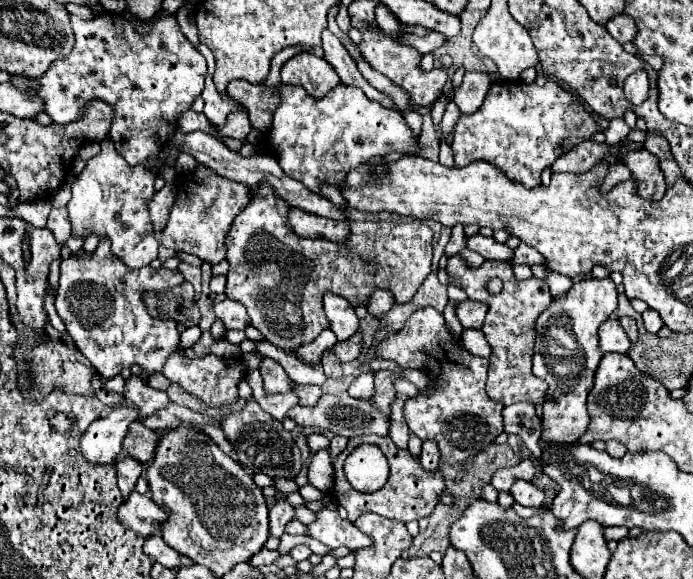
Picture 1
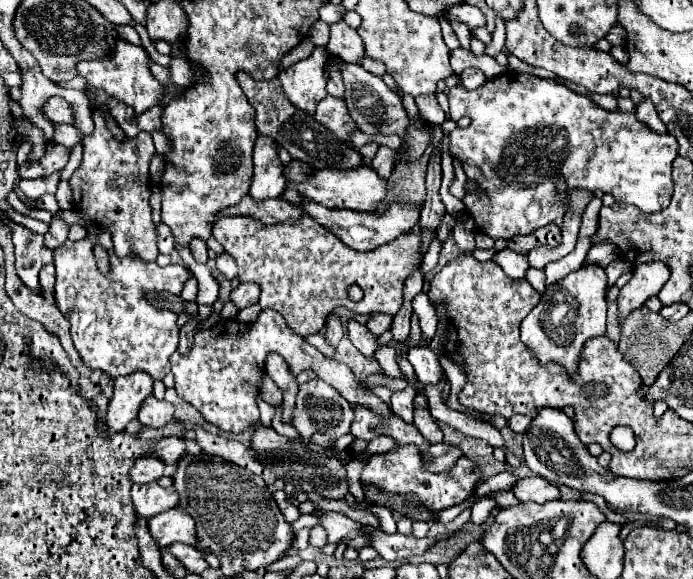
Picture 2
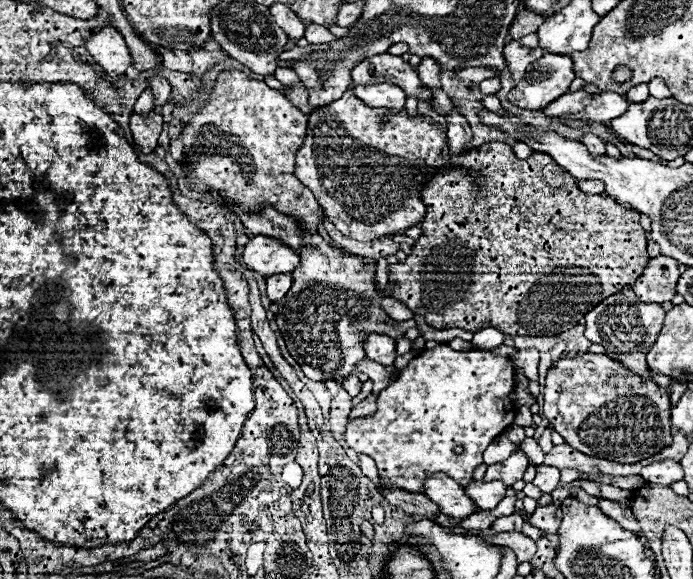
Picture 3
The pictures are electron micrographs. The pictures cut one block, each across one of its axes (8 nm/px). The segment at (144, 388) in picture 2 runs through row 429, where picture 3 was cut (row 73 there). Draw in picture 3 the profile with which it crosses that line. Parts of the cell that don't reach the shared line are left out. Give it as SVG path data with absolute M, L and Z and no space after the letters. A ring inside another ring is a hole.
M104 26L98 34L88 36L86 48L110 76L124 76L132 66L132 56L126 48L126 42L122 34L112 26Z

